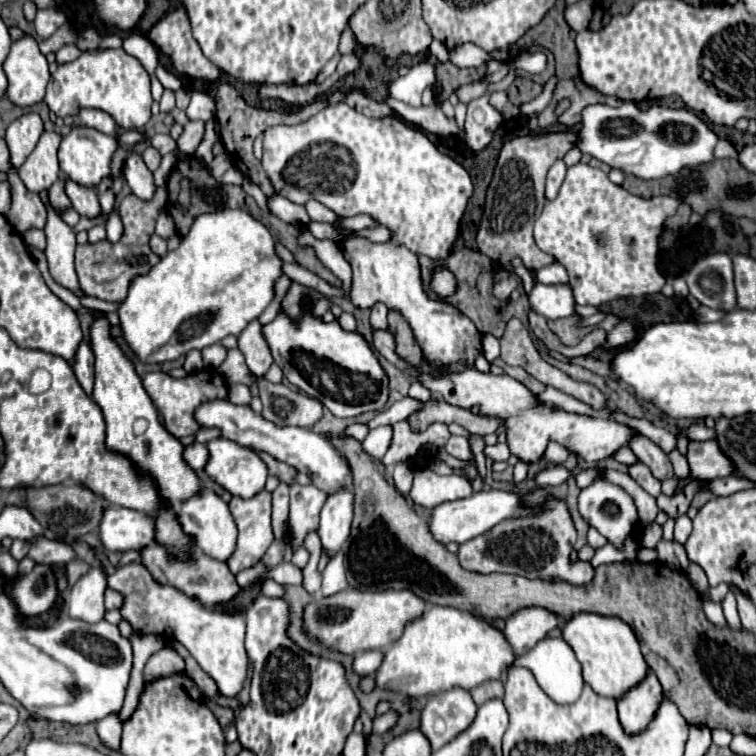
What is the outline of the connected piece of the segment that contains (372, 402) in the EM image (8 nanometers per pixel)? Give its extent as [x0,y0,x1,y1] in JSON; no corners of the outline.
[264,312,390,418]

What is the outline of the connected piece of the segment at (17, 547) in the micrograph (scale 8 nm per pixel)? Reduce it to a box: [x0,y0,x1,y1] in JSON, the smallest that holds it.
[10,540,30,560]

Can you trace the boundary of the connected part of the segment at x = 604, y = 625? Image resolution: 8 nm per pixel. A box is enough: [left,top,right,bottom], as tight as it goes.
[562,612,648,698]

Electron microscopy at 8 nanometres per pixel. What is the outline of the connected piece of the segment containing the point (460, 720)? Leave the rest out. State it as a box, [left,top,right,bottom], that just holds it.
[420,688,476,750]

